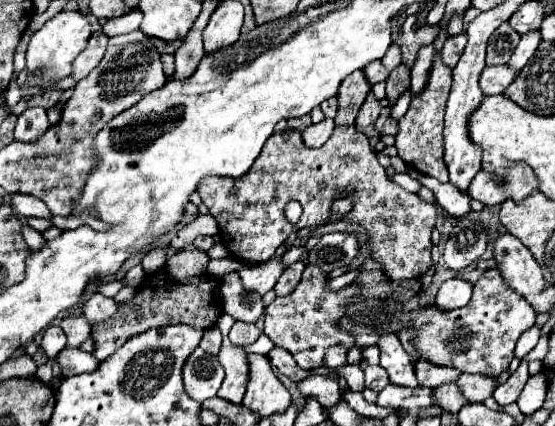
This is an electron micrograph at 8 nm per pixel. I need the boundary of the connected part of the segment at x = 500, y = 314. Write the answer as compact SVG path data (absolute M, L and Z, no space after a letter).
M492 268L486 270L480 276L480 280L474 284L472 300L466 306L456 310L440 310L436 308L436 304L428 304L428 306L420 306L418 310L412 310L410 318L412 318L412 332L414 332L412 344L420 358L428 358L428 362L436 362L436 366L456 368L466 374L484 374L496 378L498 374L508 370L514 358L516 340L524 330L528 330L536 322L536 312L532 310L532 306L528 306L526 298L510 290L502 280L500 272Z

